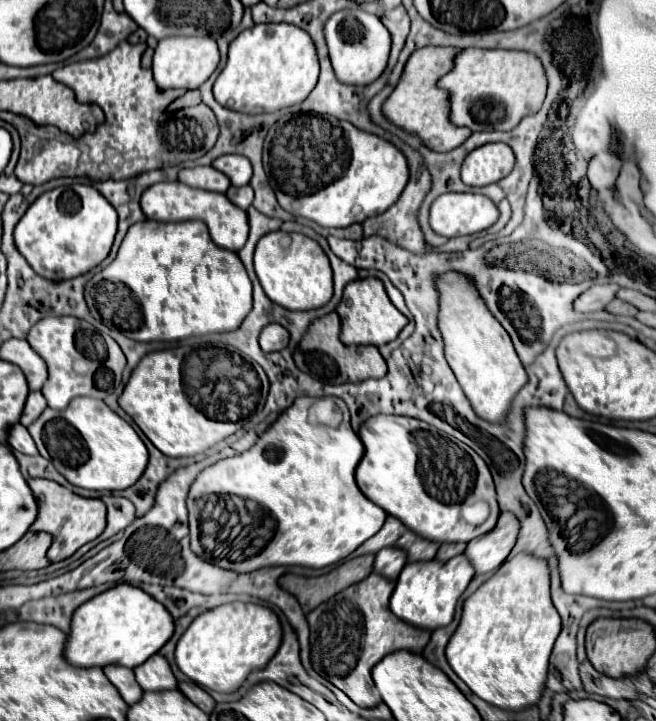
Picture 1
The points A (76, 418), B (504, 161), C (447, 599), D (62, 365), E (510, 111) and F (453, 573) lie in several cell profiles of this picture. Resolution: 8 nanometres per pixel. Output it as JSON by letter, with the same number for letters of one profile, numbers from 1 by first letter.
{"A":1,"B":2,"C":3,"D":4,"E":5,"F":3}

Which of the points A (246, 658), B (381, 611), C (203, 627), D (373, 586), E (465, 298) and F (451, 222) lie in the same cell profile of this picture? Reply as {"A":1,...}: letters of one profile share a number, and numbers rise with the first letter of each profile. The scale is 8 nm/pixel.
{"A":1,"B":2,"C":1,"D":2,"E":3,"F":4}

